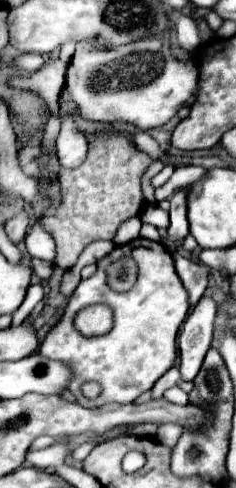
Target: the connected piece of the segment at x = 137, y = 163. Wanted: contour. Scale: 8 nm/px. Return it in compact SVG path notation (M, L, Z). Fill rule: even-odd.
M114 135L110 139L94 139L90 143L86 161L76 170L60 167L58 177L54 179L48 177L46 173L46 161L48 161L48 151L42 149L40 167L42 167L42 177L48 181L48 195L52 199L52 205L44 211L40 221L46 229L52 227L52 237L56 241L54 263L62 269L70 269L90 241L96 239L112 241L116 229L126 219L136 217L142 211L144 195L140 189L140 179L152 161L150 157L146 157L146 153L138 151L122 135ZM106 193L108 193L108 211L106 211Z

